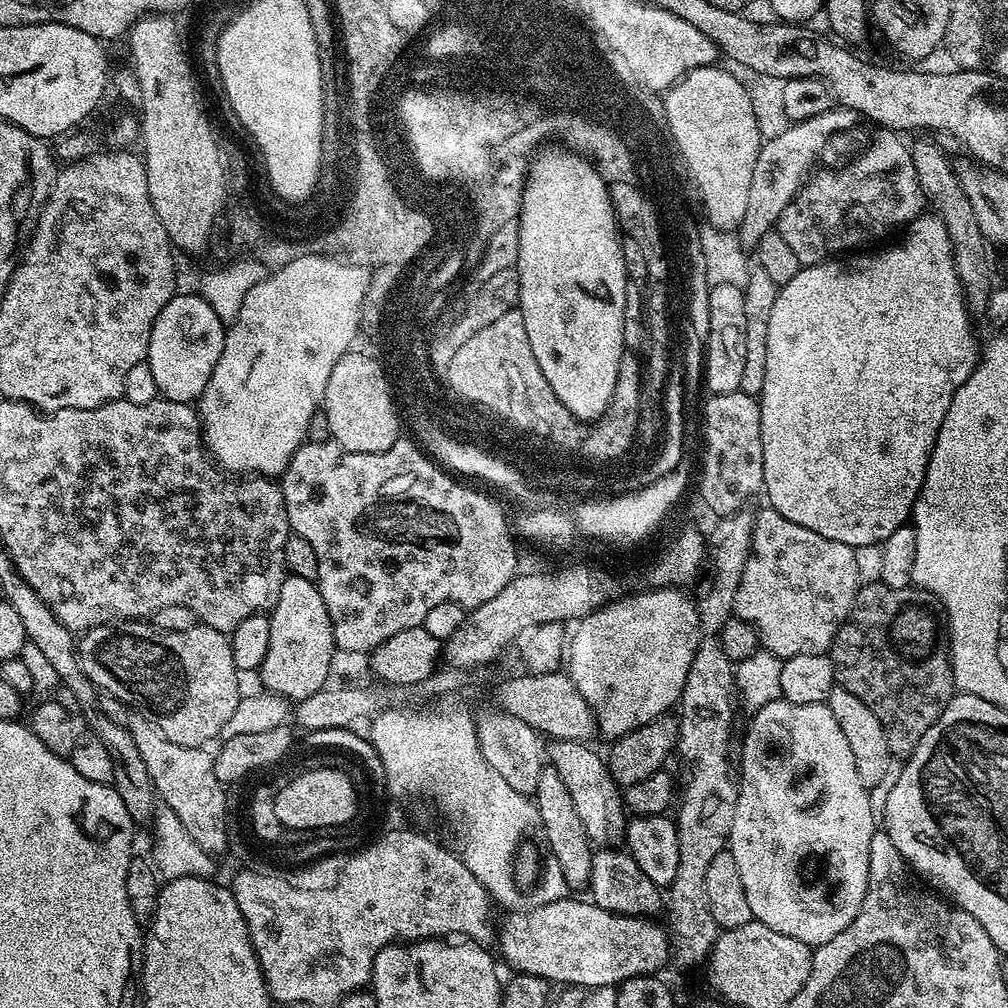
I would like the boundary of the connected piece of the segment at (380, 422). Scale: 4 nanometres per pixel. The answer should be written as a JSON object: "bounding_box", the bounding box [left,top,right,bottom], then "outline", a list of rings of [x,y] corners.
{"bounding_box":[322,350,395,452],"outline":[[[349,350],[338,362],[334,362],[334,370],[330,370],[330,382],[326,382],[322,409],[329,423],[331,439],[348,452],[381,452],[394,446],[392,435],[395,431],[392,404],[389,404],[388,390],[384,379],[381,379],[379,365],[381,361],[374,355]]]}

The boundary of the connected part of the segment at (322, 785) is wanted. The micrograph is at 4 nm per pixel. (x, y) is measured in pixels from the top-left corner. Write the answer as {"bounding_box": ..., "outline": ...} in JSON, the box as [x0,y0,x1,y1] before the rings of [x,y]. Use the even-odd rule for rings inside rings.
{"bounding_box":[274,769,358,833],"outline":[[[312,769],[301,771],[284,789],[275,793],[274,811],[278,822],[285,830],[315,833],[316,829],[326,827],[335,830],[339,824],[352,824],[356,819],[358,791],[354,782],[338,769]]]}

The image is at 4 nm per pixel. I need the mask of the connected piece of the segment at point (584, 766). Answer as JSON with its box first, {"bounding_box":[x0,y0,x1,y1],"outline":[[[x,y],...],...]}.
{"bounding_box":[547,741,628,848],"outline":[[[553,741],[547,749],[549,763],[558,770],[573,799],[574,810],[586,829],[587,838],[598,848],[615,847],[627,835],[628,812],[624,806],[623,791],[608,770],[607,761],[583,741]]]}

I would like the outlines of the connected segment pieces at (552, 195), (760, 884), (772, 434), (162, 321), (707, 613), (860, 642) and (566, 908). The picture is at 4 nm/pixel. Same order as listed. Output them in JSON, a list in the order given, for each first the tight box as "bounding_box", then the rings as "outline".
[{"bounding_box":[518,150,630,422],"outline":[[[570,150],[560,152],[548,152],[545,156],[537,155],[528,169],[528,178],[522,185],[522,204],[520,205],[520,219],[518,228],[523,233],[520,253],[523,257],[523,281],[518,287],[520,304],[518,311],[522,314],[522,322],[526,322],[526,338],[530,338],[530,350],[534,350],[534,358],[538,358],[538,366],[550,382],[550,390],[570,410],[570,414],[581,422],[596,420],[600,415],[603,417],[609,411],[612,396],[616,393],[618,382],[618,370],[620,363],[624,361],[626,349],[624,347],[624,315],[626,314],[626,302],[630,292],[628,288],[628,268],[624,265],[624,252],[620,249],[622,232],[618,227],[616,212],[612,207],[612,193],[610,184],[599,175],[593,163],[581,158]]]},{"bounding_box":[727,698,878,946],"outline":[[[781,698],[770,702],[770,706],[762,706],[757,712],[751,713],[750,719],[752,721],[748,724],[744,745],[740,748],[734,822],[730,826],[727,847],[734,862],[738,862],[738,874],[742,874],[742,886],[746,889],[746,899],[750,901],[753,920],[761,920],[766,926],[770,926],[770,930],[778,930],[778,934],[790,934],[790,938],[798,938],[798,942],[806,942],[809,946],[825,944],[830,942],[830,938],[834,938],[834,934],[842,934],[842,930],[846,930],[846,926],[854,922],[866,894],[870,838],[878,831],[870,812],[869,789],[864,787],[862,778],[858,778],[858,766],[854,766],[850,742],[846,742],[846,734],[842,734],[842,726],[838,726],[838,718],[834,718],[827,703],[795,704]]]},{"bounding_box":[758,210,982,549],"outline":[[[931,210],[925,211],[912,219],[904,234],[901,244],[885,252],[876,252],[873,256],[856,254],[851,258],[833,258],[823,264],[801,267],[790,282],[779,285],[774,310],[770,310],[770,330],[766,333],[766,382],[762,382],[758,399],[762,422],[763,491],[768,492],[767,503],[778,510],[782,518],[790,518],[790,522],[798,522],[798,526],[806,526],[806,530],[814,530],[814,534],[822,534],[822,538],[834,538],[834,542],[846,542],[846,546],[855,549],[883,544],[890,534],[894,534],[894,530],[909,523],[942,418],[946,418],[946,410],[950,410],[954,394],[962,382],[970,378],[982,355],[981,345],[976,345],[976,336],[972,333],[973,321],[968,307],[964,305],[964,291],[954,266],[950,234],[942,218]]]},{"bounding_box":[146,294,226,404],"outline":[[[177,294],[170,302],[166,302],[166,306],[162,306],[162,314],[158,314],[154,322],[146,361],[150,366],[150,374],[154,374],[157,393],[163,399],[177,400],[183,404],[199,401],[202,390],[206,382],[210,382],[210,374],[222,354],[225,331],[226,326],[218,318],[218,314],[210,310],[209,304],[199,294],[192,294],[192,296]]]},{"bounding_box":[697,510,755,644],"outline":[[[748,510],[736,512],[731,517],[721,517],[711,534],[708,536],[710,547],[710,566],[712,564],[712,584],[703,598],[697,599],[699,614],[700,640],[708,640],[708,636],[716,636],[716,644],[721,642],[721,630],[733,613],[734,597],[738,590],[738,583],[742,580],[742,573],[752,552],[753,522],[755,517]]]},{"bounding_box":[830,583,956,757],"outline":[[[882,583],[863,585],[856,593],[850,614],[834,638],[830,655],[837,685],[862,698],[862,702],[878,714],[878,722],[882,722],[886,734],[888,751],[893,757],[911,756],[918,742],[922,742],[926,730],[938,722],[954,695],[956,680],[952,677],[950,636],[933,593],[919,586],[894,590]]]},{"bounding_box":[496,896,671,990],"outline":[[[567,896],[557,902],[535,905],[532,910],[511,911],[501,928],[499,925],[496,938],[505,962],[512,968],[510,970],[541,977],[552,984],[584,990],[615,987],[631,977],[655,975],[661,971],[660,968],[671,957],[671,939],[662,924],[656,924],[657,921],[649,917],[618,915],[602,910],[591,900],[584,900]]]}]

